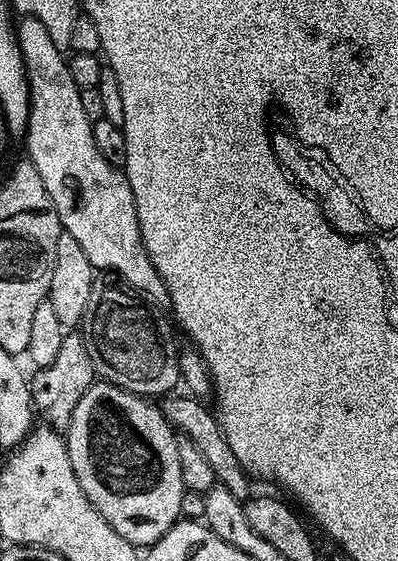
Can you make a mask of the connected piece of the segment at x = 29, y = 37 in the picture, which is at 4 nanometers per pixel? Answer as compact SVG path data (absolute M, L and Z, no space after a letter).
M20 16L17 32L31 94L31 113L25 134L26 156L37 167L41 183L45 183L62 232L73 235L73 239L81 243L89 263L96 270L112 269L148 302L159 307L170 306L169 291L141 239L130 176L97 151L91 130L93 123L81 107L79 88L73 83L73 75L69 75L64 50L49 39L49 31L36 17Z

